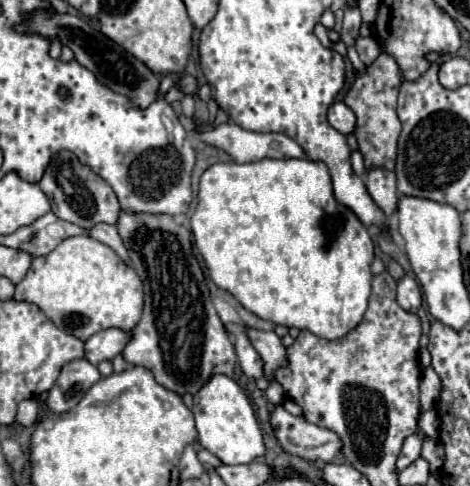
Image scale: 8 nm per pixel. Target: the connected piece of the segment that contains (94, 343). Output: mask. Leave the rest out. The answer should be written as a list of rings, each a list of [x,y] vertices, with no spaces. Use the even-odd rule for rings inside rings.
[[[109,328],[93,334],[85,342],[85,360],[89,360],[91,364],[113,360],[123,350],[123,344],[127,344],[127,336],[129,336],[127,332],[117,328]]]

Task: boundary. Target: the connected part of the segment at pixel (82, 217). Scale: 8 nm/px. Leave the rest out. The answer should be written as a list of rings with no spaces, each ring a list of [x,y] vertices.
[[[59,152],[51,158],[51,164],[45,170],[45,176],[39,182],[41,190],[51,198],[51,212],[71,224],[77,224],[85,230],[93,228],[95,224],[117,224],[119,220],[119,200],[111,186],[97,176],[91,168],[83,166],[73,152]]]

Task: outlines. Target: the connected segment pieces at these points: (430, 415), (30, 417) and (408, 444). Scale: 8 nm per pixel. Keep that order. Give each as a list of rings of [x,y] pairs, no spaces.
[[[425,410],[419,416],[419,426],[429,438],[437,438],[437,428],[439,428],[439,416],[435,410]]]
[[[29,398],[29,400],[23,400],[19,404],[19,410],[17,410],[17,422],[21,426],[33,426],[35,424],[35,418],[37,418],[37,402],[35,398]]]
[[[417,434],[407,436],[403,442],[403,448],[401,448],[401,454],[397,458],[397,470],[407,468],[413,460],[419,458],[419,454],[421,454],[421,438]]]

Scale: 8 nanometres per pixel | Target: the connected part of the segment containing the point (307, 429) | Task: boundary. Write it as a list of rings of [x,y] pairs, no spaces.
[[[275,406],[271,412],[271,428],[277,442],[287,454],[299,456],[309,462],[331,462],[339,454],[339,436],[327,428],[319,428],[303,416],[289,414],[283,406]]]

